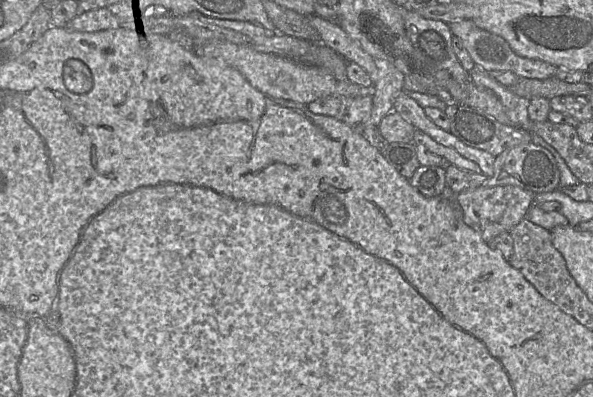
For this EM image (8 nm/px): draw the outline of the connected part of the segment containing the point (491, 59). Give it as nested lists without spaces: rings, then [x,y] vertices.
[[[460,19],[447,23],[452,32],[452,37],[458,37],[465,49],[470,54],[475,64],[490,71],[511,71],[519,78],[547,79],[555,77],[557,67],[538,59],[529,59],[517,55],[502,37],[480,29],[471,19]]]

